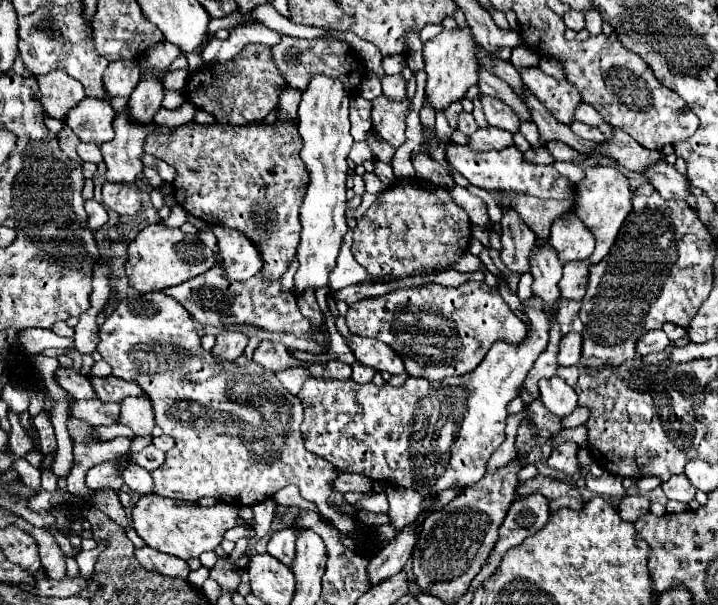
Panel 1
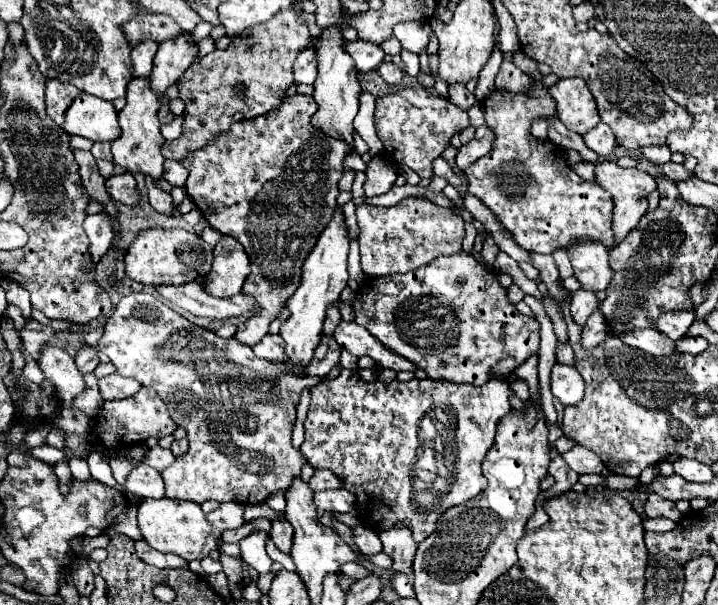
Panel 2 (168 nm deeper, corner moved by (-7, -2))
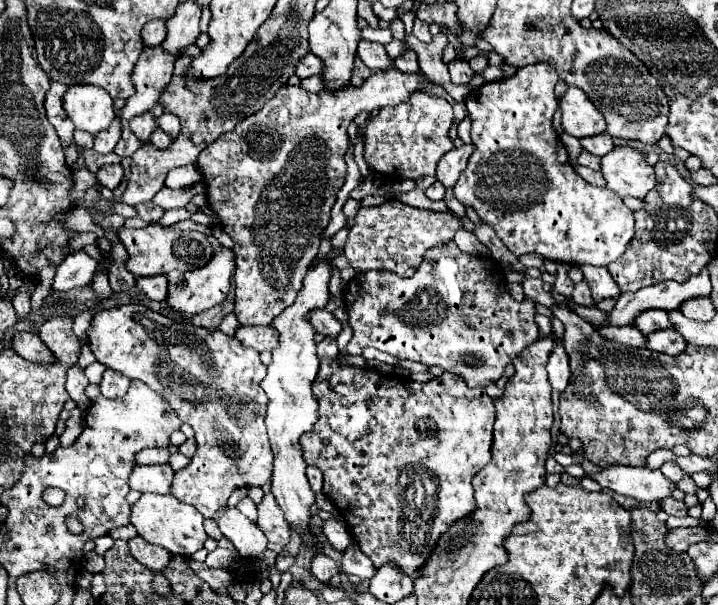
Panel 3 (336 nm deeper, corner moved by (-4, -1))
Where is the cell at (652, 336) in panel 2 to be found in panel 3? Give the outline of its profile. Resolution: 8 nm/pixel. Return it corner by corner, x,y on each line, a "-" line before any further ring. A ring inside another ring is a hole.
602,327
600,335
628,347
646,347
646,335
638,327

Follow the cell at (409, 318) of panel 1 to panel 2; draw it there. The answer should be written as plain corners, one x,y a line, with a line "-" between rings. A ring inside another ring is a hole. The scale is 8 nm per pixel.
467,252
439,256
431,264
405,274
367,278
355,292
353,310
359,326
367,328
385,348
425,370
433,380
445,378
459,384
481,386
491,376
505,378
529,356
539,352
539,322
519,314
515,304
509,302
507,290
499,284
497,270
477,262

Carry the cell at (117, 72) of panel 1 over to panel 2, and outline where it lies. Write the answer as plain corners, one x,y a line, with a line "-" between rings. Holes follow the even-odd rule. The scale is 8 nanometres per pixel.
143,40
133,48
133,52
131,52
133,68
135,68
133,76
145,76
151,72
157,48
159,48
159,44
155,40

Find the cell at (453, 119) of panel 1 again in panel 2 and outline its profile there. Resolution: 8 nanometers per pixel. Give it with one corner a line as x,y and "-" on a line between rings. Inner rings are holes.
449,84
449,100
463,110
467,110
469,104
477,102
477,98
465,88
465,84

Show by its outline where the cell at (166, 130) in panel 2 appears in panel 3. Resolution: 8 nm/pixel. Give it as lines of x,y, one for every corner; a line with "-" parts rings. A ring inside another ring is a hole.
158,127
158,131
150,135
150,143
152,143
154,147
160,147
160,149
164,149
164,147
168,147
168,145
172,143
172,137
170,137
168,133
164,133
164,131

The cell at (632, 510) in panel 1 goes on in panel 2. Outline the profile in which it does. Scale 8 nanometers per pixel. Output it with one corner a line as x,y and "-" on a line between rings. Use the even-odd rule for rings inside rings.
651,494
647,504
645,504
645,516
647,518
665,516
665,518
671,518
673,522
679,522
683,518
683,514
675,508
675,504
671,500
663,500
663,498
655,496
655,494

